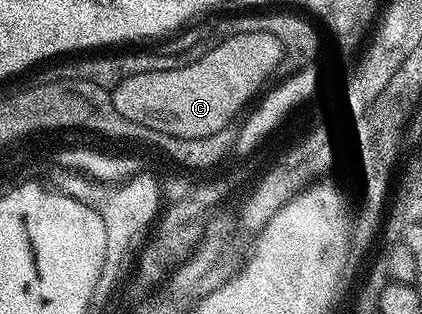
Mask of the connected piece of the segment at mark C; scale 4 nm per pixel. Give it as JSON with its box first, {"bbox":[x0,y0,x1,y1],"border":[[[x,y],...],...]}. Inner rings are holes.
{"bbox":[150,34,284,139],"border":[[[237,34],[236,40],[228,40],[228,44],[220,44],[216,52],[211,52],[200,60],[200,64],[192,64],[192,68],[180,68],[180,72],[168,72],[152,76],[152,125],[150,131],[159,132],[161,136],[179,136],[181,139],[212,138],[220,132],[240,111],[249,107],[248,99],[270,80],[272,71],[284,56],[283,46],[274,34],[263,36],[247,36]]]}

